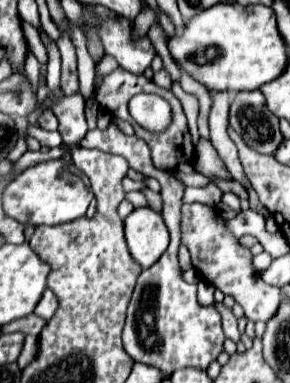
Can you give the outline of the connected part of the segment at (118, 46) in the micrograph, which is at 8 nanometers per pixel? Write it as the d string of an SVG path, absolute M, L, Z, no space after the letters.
M119 17L119 21L107 21L101 25L101 41L107 55L113 55L117 63L131 71L131 73L143 73L151 61L153 61L153 45L147 37L133 43L131 33L133 23Z

